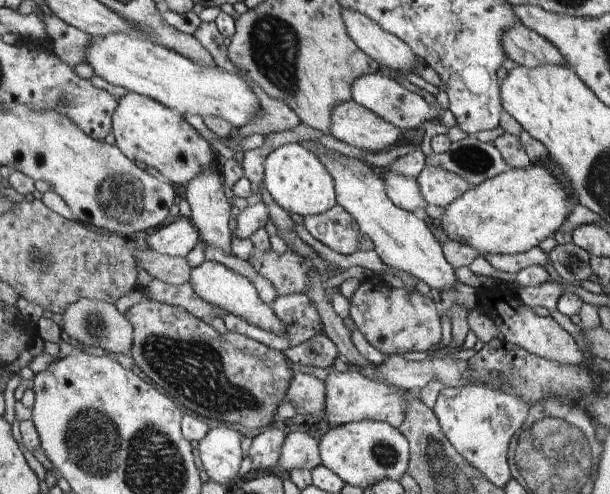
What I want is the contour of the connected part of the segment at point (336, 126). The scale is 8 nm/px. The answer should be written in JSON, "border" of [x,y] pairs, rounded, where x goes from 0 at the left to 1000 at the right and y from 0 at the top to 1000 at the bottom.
{"border":[[[577,200],[552,209],[543,225],[539,269],[602,310],[626,308],[646,296],[656,263]]]}

